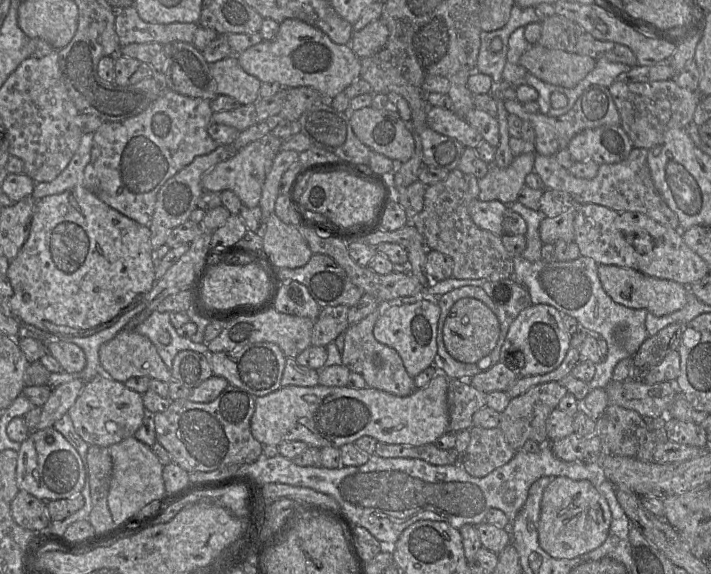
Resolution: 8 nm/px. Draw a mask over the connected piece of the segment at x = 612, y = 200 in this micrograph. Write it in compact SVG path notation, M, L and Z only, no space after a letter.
M634 147L625 160L599 165L596 175L592 178L578 178L561 166L554 156L536 153L533 170L540 176L546 189L564 191L578 204L592 203L616 211L640 212L666 227L677 229L680 225L677 215L669 208L655 187L647 155L648 149Z

